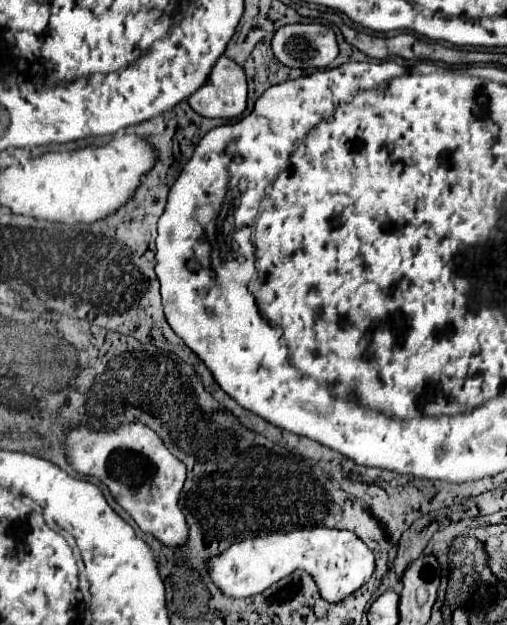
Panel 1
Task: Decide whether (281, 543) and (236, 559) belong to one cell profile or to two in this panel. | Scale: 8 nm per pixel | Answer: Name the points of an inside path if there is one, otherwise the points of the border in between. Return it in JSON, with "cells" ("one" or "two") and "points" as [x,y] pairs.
{"cells":"one","points":[[258,557]]}

